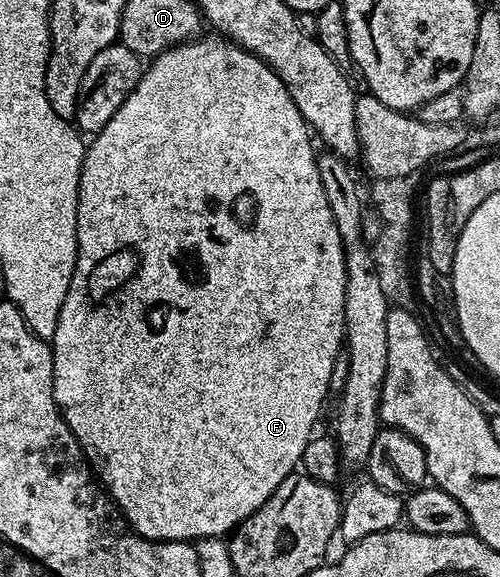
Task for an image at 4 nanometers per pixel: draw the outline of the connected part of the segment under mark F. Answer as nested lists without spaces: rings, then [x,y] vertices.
[[[200,36],[200,37],[197,37],[197,38],[196,38],[196,39],[195,39],[195,40],[189,40],[189,41],[186,41],[186,42],[182,42],[182,43],[180,43],[180,45],[177,45],[177,46],[173,46],[173,47],[172,47],[172,49],[169,49],[169,50],[164,50],[164,51],[162,51],[162,52],[161,52],[161,53],[160,53],[160,54],[158,54],[158,55],[157,55],[157,56],[156,56],[156,57],[153,57],[153,58],[152,58],[152,59],[151,59],[151,62],[150,62],[150,64],[152,64],[152,67],[150,67],[150,68],[149,68],[149,70],[148,70],[148,67],[147,67],[147,69],[145,69],[145,70],[144,70],[144,71],[143,71],[143,73],[141,73],[141,75],[140,75],[140,79],[139,79],[139,80],[138,80],[138,84],[137,84],[137,85],[136,85],[136,86],[135,86],[135,87],[134,87],[134,89],[132,89],[132,91],[131,91],[131,92],[130,92],[130,96],[126,96],[126,100],[125,100],[125,101],[124,101],[124,103],[123,103],[123,104],[122,104],[122,108],[118,108],[118,112],[114,112],[114,116],[110,116],[110,120],[109,120],[109,121],[108,121],[108,122],[107,122],[107,124],[105,124],[105,126],[104,126],[104,127],[102,127],[102,129],[101,129],[101,130],[98,130],[98,131],[95,131],[95,134],[94,134],[94,137],[93,137],[93,138],[96,138],[96,139],[94,139],[94,140],[93,140],[93,142],[91,142],[91,141],[89,141],[89,142],[88,142],[88,143],[87,143],[87,146],[86,146],[86,153],[85,153],[85,155],[84,155],[84,167],[83,167],[83,168],[82,168],[82,176],[81,176],[81,177],[80,177],[80,187],[79,187],[79,188],[78,188],[78,252],[77,252],[77,253],[76,253],[76,267],[75,267],[75,268],[74,268],[74,276],[73,276],[73,277],[72,277],[72,279],[71,279],[71,280],[70,280],[70,288],[69,288],[69,289],[68,289],[68,291],[67,291],[67,292],[66,292],[66,300],[62,300],[62,312],[61,312],[61,313],[60,313],[60,315],[59,315],[59,316],[58,316],[58,328],[57,328],[57,329],[56,329],[56,331],[55,331],[55,332],[54,332],[54,336],[53,336],[53,337],[52,337],[52,339],[51,339],[51,340],[50,340],[50,345],[51,345],[51,347],[52,347],[52,394],[53,394],[53,396],[55,396],[55,397],[56,397],[56,406],[57,406],[57,408],[58,408],[58,409],[60,409],[60,415],[61,415],[61,416],[62,416],[62,417],[63,417],[63,418],[64,418],[64,419],[65,419],[65,420],[66,420],[66,424],[67,424],[67,425],[68,425],[68,429],[67,429],[67,433],[69,433],[69,434],[72,434],[72,435],[74,435],[74,437],[75,437],[75,438],[76,438],[76,439],[77,439],[77,440],[78,440],[78,444],[79,444],[79,445],[80,445],[80,447],[81,447],[81,448],[82,448],[82,452],[83,452],[83,453],[84,453],[84,457],[85,457],[85,458],[87,458],[87,459],[88,459],[88,465],[89,465],[89,466],[91,466],[91,467],[92,467],[92,469],[93,469],[93,471],[94,471],[94,473],[95,473],[95,475],[96,475],[96,477],[97,477],[97,479],[98,479],[98,481],[99,481],[99,483],[100,483],[100,485],[101,485],[101,486],[103,486],[103,487],[104,487],[104,489],[105,489],[105,490],[107,490],[107,491],[108,491],[108,493],[109,493],[109,495],[110,495],[110,497],[111,497],[111,499],[112,499],[112,501],[113,501],[113,502],[115,502],[115,503],[116,503],[116,505],[117,505],[117,506],[119,506],[119,507],[120,507],[120,509],[121,509],[121,511],[122,511],[122,513],[123,513],[123,515],[124,515],[124,518],[125,518],[125,519],[126,519],[126,520],[127,520],[127,522],[128,522],[128,524],[129,524],[129,526],[131,526],[131,527],[132,527],[132,529],[133,529],[133,530],[135,530],[135,531],[136,531],[136,533],[138,533],[138,534],[140,534],[140,535],[142,535],[142,537],[143,537],[143,538],[149,538],[149,539],[150,539],[150,541],[152,541],[152,542],[192,542],[192,541],[193,541],[193,540],[199,540],[199,539],[201,539],[201,538],[218,538],[218,537],[221,537],[221,536],[228,536],[228,535],[231,535],[231,533],[232,533],[232,531],[233,531],[233,530],[235,530],[235,529],[236,529],[236,527],[237,527],[237,526],[238,526],[238,525],[239,525],[239,523],[240,523],[240,522],[244,522],[244,521],[245,521],[245,520],[247,520],[247,519],[248,519],[248,518],[249,518],[249,516],[250,516],[250,515],[252,515],[252,514],[253,514],[253,512],[255,512],[255,510],[257,510],[257,509],[258,509],[258,508],[262,508],[262,504],[266,504],[266,500],[270,500],[270,496],[271,496],[271,495],[272,495],[272,493],[274,493],[274,491],[276,491],[276,489],[277,489],[277,488],[278,488],[278,484],[282,484],[282,480],[286,480],[286,476],[290,476],[290,475],[291,475],[291,474],[292,474],[292,473],[294,473],[294,471],[295,471],[295,470],[296,470],[296,469],[297,469],[297,467],[299,467],[299,465],[300,465],[300,457],[301,457],[301,456],[302,456],[302,452],[306,452],[306,444],[307,444],[307,443],[308,443],[308,442],[309,442],[309,441],[310,441],[310,440],[311,440],[311,438],[313,438],[313,437],[314,437],[314,431],[315,431],[315,430],[312,430],[312,429],[314,429],[314,428],[315,428],[315,426],[316,426],[316,421],[318,421],[318,420],[319,420],[319,418],[320,418],[320,409],[322,409],[322,408],[323,408],[323,406],[324,406],[324,397],[326,397],[326,396],[327,396],[327,394],[328,394],[328,385],[330,385],[330,384],[331,384],[331,382],[332,382],[332,373],[334,373],[334,372],[335,372],[335,370],[336,370],[336,357],[338,357],[338,356],[339,356],[339,354],[340,354],[340,357],[341,357],[341,354],[342,354],[342,347],[343,347],[343,346],[344,346],[344,345],[345,345],[345,331],[344,331],[344,314],[343,314],[343,301],[344,301],[344,300],[346,300],[346,282],[347,282],[347,268],[345,268],[345,266],[344,266],[344,244],[343,244],[343,240],[342,240],[342,238],[340,238],[340,236],[339,236],[339,234],[338,234],[338,227],[337,227],[337,225],[336,225],[336,224],[335,224],[335,222],[334,222],[334,214],[333,214],[333,213],[332,213],[332,212],[331,212],[331,210],[330,210],[330,205],[329,205],[329,201],[328,201],[328,200],[326,200],[326,193],[325,193],[325,189],[324,189],[324,188],[322,188],[322,179],[321,179],[321,177],[320,177],[320,175],[319,175],[319,170],[318,170],[318,164],[317,164],[317,163],[316,163],[316,160],[317,160],[317,155],[318,155],[318,150],[317,150],[317,148],[316,148],[316,149],[315,149],[315,148],[314,148],[314,147],[312,147],[312,142],[313,142],[313,143],[314,143],[314,138],[313,138],[313,135],[312,135],[312,134],[311,134],[311,133],[310,133],[310,127],[309,127],[309,125],[308,125],[308,123],[307,123],[307,122],[305,122],[305,121],[304,121],[304,117],[303,117],[303,116],[302,116],[302,112],[298,112],[298,108],[297,108],[297,107],[296,107],[296,105],[295,105],[295,104],[294,104],[294,100],[293,100],[293,99],[292,99],[292,97],[291,97],[291,96],[290,96],[290,92],[286,92],[286,88],[285,88],[285,87],[284,87],[284,85],[283,85],[283,84],[282,84],[282,80],[281,80],[281,79],[280,79],[280,77],[279,77],[279,76],[277,76],[277,74],[275,74],[275,72],[274,72],[274,71],[272,71],[272,70],[271,70],[271,68],[269,68],[269,67],[268,67],[268,65],[266,65],[266,64],[265,64],[265,62],[264,62],[264,61],[263,61],[263,60],[261,60],[261,58],[259,58],[259,57],[258,57],[258,56],[257,56],[257,54],[252,54],[252,53],[250,53],[250,52],[249,52],[249,50],[243,50],[243,48],[241,48],[241,47],[240,47],[240,46],[239,46],[239,45],[238,45],[238,44],[237,44],[237,43],[236,43],[236,42],[234,42],[234,41],[231,41],[231,40],[229,40],[229,39],[227,39],[227,38],[225,38],[225,37],[223,37],[223,36],[211,36],[211,37],[212,37],[212,38],[204,38],[204,37],[205,37],[205,36]]]

